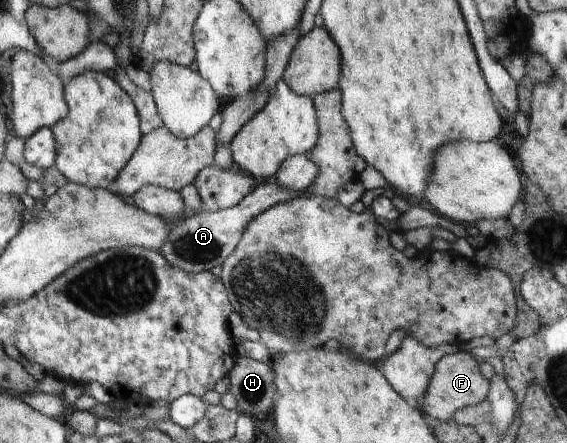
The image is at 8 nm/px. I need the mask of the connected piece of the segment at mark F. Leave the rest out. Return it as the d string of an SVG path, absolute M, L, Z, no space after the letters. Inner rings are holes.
M459 350L437 361L426 393L420 399L424 413L428 413L430 417L440 419L442 422L449 422L459 409L486 400L489 392L489 380L484 378L480 372L479 364L480 360L474 358L470 352Z

